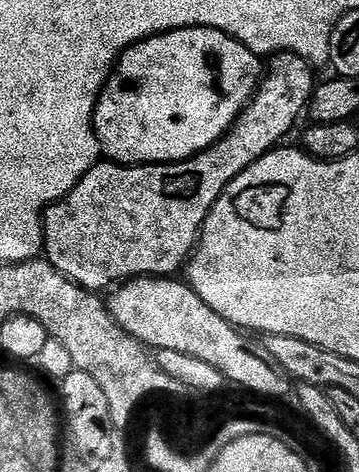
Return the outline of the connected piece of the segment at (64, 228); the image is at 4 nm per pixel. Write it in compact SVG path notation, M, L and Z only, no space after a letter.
M282 52L268 63L267 73L262 77L261 85L257 88L252 102L246 106L244 113L237 119L237 124L232 126L214 146L208 146L203 153L195 155L193 158L185 158L181 162L162 162L160 164L142 164L139 166L126 166L119 162L110 162L108 160L98 161L96 166L92 166L88 172L77 181L77 187L70 194L65 195L59 202L53 203L43 214L43 254L53 267L60 272L64 278L69 278L77 285L90 292L101 292L104 286L112 287L114 284L124 283L126 280L134 278L143 278L146 276L173 276L178 272L177 269L184 267L188 263L195 247L201 237L202 229L207 220L207 216L213 211L213 205L223 196L223 192L255 160L259 160L264 154L269 153L278 144L284 143L285 138L293 130L293 125L297 122L297 117L306 113L307 107L313 101L313 91L315 81L313 82L314 67L310 66L305 59L300 58L298 54Z

